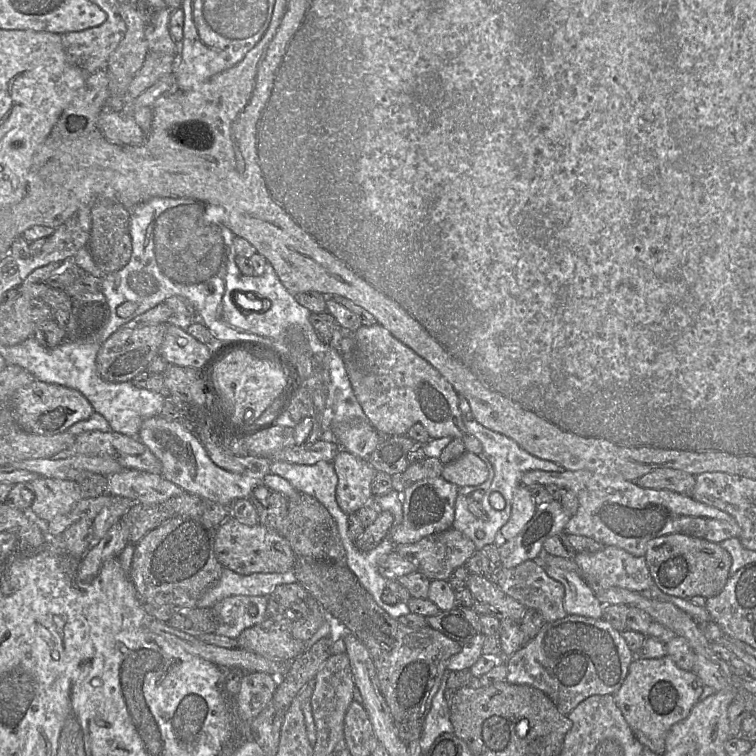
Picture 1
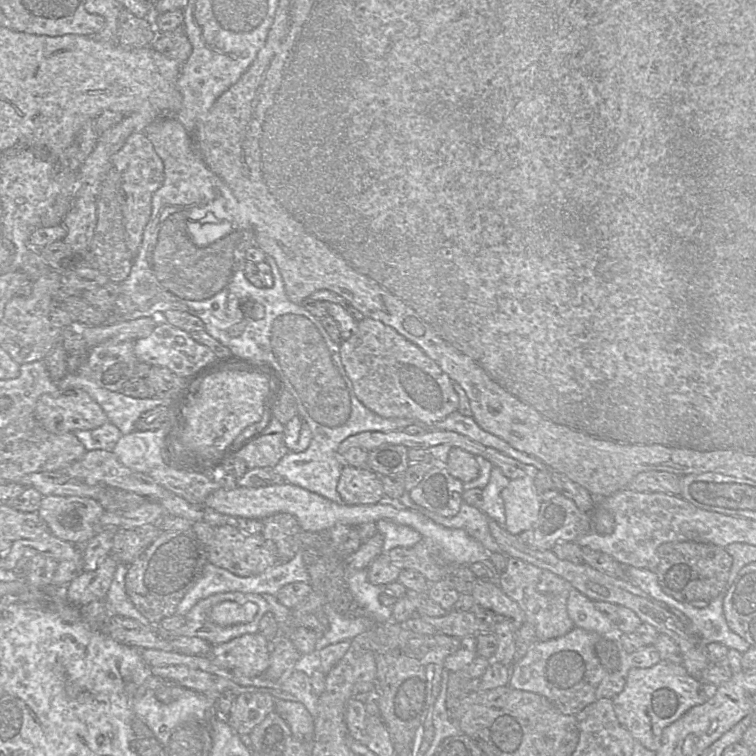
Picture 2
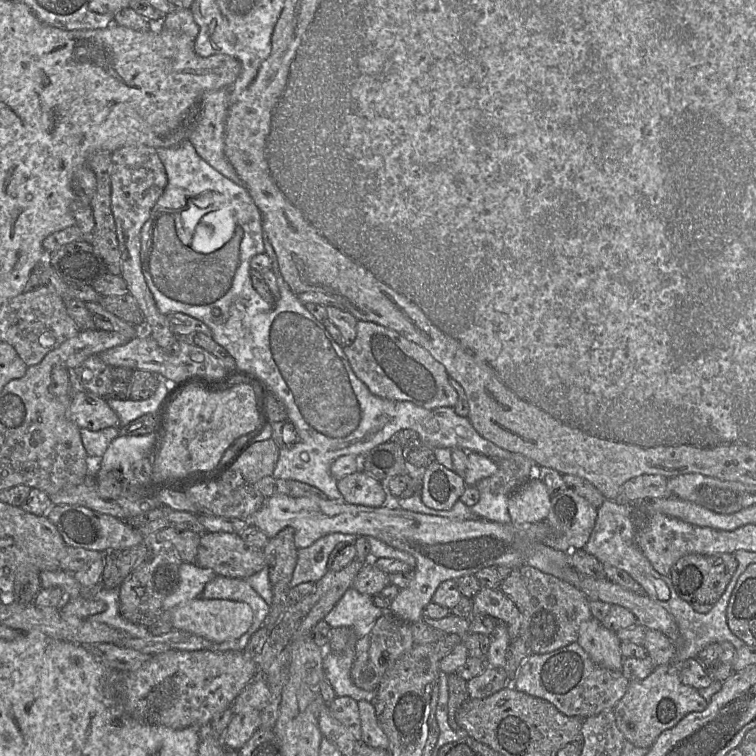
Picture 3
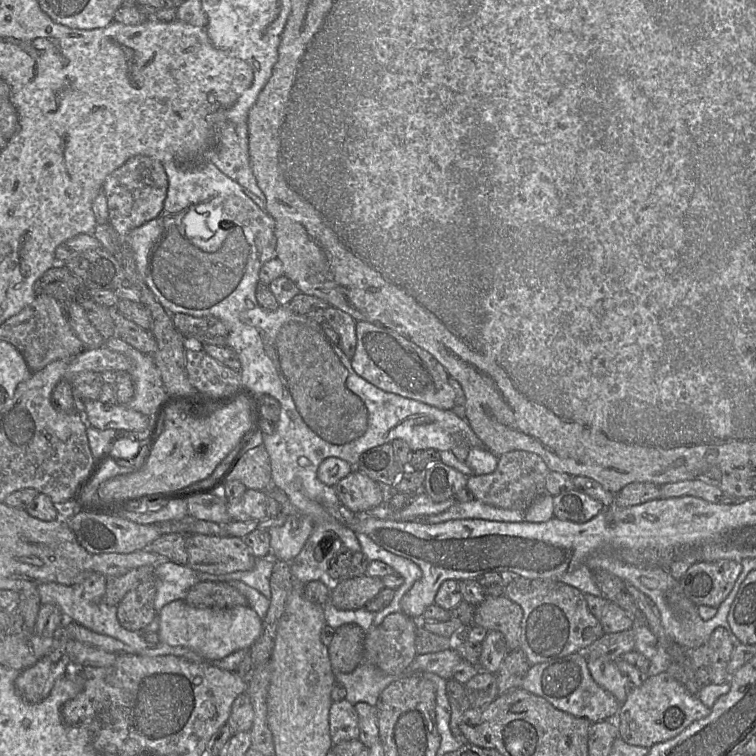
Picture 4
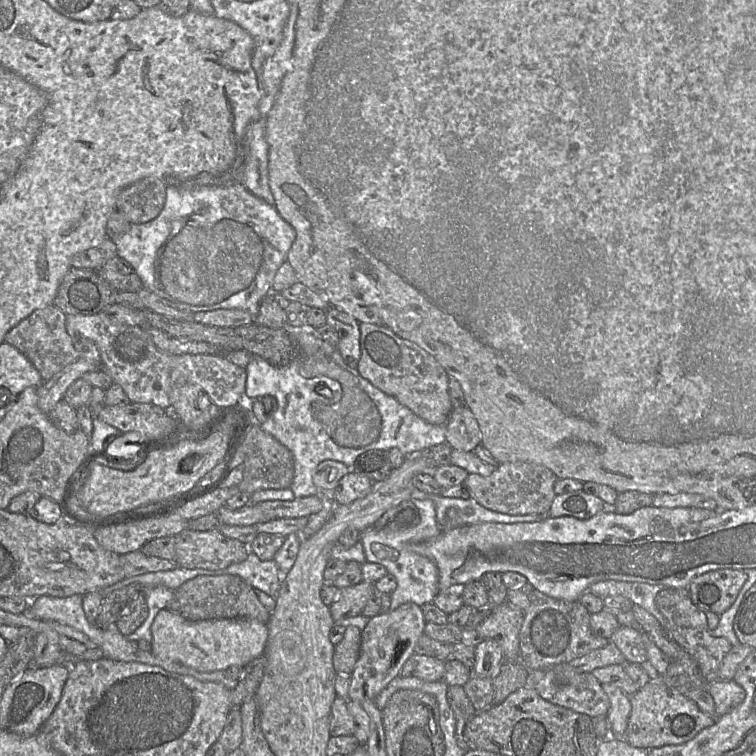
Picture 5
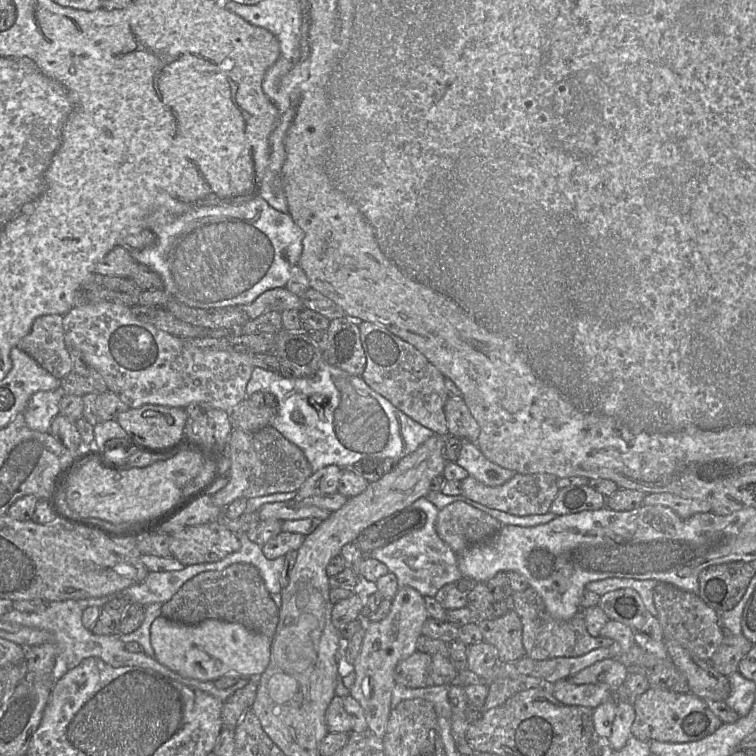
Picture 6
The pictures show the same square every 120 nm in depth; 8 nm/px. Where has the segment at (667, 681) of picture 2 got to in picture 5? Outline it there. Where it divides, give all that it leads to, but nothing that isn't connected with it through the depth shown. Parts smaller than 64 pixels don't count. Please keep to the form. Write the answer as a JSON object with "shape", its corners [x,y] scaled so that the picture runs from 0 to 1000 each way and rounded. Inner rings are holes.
{"shape":[[[858,899],[852,909],[833,921],[833,929],[835,942],[823,976],[843,989],[862,991],[903,984],[931,963],[942,960],[950,950],[930,943],[917,927],[874,899]]]}

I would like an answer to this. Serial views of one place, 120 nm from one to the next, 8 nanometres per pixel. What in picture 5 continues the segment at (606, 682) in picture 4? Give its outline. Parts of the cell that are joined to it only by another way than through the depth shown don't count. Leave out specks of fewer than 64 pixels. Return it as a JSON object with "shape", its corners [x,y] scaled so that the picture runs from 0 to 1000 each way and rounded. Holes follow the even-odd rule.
{"shape":[[[796,905],[796,910],[807,929],[802,946],[807,971],[812,976],[823,976],[835,942],[833,921],[808,905]]]}

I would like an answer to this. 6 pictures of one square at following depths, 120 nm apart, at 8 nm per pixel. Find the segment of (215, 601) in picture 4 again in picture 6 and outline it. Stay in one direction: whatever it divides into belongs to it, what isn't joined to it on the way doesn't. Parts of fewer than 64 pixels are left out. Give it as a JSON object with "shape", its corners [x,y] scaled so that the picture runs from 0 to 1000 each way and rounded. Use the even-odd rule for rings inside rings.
{"shape":[[[316,743],[292,755],[269,757],[246,769],[229,790],[214,800],[213,815],[239,825],[257,827],[272,819],[315,824],[361,844],[369,806],[351,776],[343,753]]]}

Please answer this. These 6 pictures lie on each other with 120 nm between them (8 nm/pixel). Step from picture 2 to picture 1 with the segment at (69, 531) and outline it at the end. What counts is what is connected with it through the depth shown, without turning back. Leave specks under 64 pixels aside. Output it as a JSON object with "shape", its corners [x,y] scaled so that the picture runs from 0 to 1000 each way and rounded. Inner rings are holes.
{"shape":[[[52,631],[38,639],[45,651],[38,673],[41,684],[62,692],[78,681],[89,680],[107,660],[99,636]]]}

